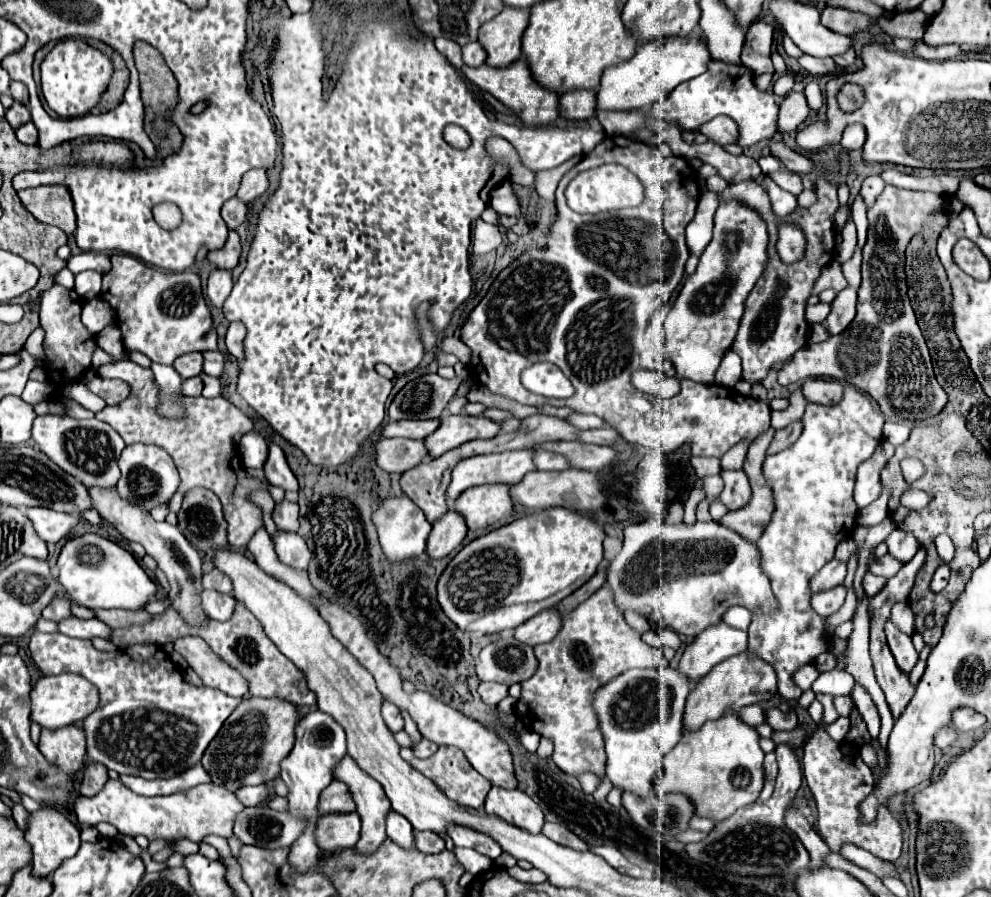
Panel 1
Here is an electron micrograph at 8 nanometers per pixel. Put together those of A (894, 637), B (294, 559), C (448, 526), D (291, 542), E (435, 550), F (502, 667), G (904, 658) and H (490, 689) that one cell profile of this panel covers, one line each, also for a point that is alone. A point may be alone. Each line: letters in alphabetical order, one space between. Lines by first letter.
A G
B D
C E
F
H

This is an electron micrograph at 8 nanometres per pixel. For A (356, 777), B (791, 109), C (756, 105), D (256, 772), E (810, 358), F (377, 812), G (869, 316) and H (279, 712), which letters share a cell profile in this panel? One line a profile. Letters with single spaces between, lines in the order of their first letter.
A F
B
C
D H
E G

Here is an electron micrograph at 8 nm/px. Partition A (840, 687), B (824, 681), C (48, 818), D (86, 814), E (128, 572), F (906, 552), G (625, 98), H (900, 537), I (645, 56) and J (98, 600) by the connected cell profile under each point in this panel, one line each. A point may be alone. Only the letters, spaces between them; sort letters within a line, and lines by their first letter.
A B
C
D
E J
F H
G I

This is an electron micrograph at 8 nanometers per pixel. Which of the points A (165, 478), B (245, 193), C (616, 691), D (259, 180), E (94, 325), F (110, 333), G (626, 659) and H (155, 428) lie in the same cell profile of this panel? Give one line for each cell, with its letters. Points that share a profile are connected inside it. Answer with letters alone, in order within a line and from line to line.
A
B D
C
E
F
G
H

